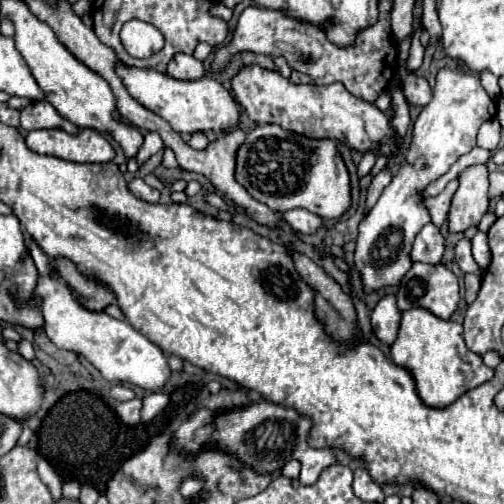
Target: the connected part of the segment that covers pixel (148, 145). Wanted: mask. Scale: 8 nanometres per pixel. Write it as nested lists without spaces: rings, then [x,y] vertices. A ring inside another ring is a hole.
[[[147,132],[145,134],[145,144],[143,144],[143,150],[139,154],[139,164],[143,164],[147,158],[151,158],[155,152],[159,152],[163,148],[163,140],[157,132]]]

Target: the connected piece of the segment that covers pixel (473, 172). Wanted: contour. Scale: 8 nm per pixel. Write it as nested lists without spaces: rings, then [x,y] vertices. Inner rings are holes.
[[[475,164],[459,172],[457,176],[459,188],[451,202],[449,212],[449,232],[465,232],[469,226],[479,224],[483,214],[487,212],[487,166]]]

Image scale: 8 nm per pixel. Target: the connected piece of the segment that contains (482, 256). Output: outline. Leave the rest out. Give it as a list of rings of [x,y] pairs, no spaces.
[[[477,232],[471,242],[473,242],[473,258],[475,258],[475,262],[481,268],[487,268],[489,260],[491,260],[491,252],[489,252],[489,246],[487,246],[487,234]]]

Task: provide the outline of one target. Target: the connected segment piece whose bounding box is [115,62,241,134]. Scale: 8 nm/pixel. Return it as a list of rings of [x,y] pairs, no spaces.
[[[119,62],[115,66],[115,74],[121,78],[127,92],[147,110],[155,112],[163,120],[171,124],[171,128],[179,134],[187,132],[223,132],[231,130],[239,124],[239,108],[233,96],[211,76],[203,76],[197,80],[175,80],[165,72],[157,72],[153,68],[131,68]]]

